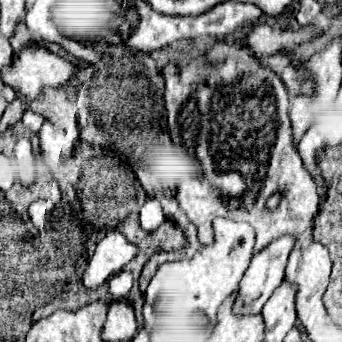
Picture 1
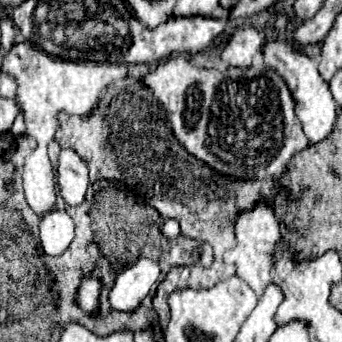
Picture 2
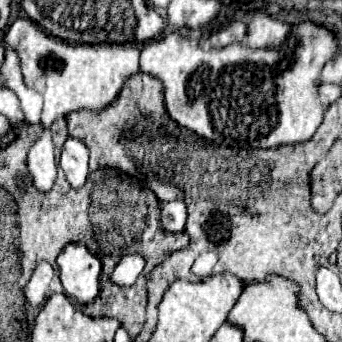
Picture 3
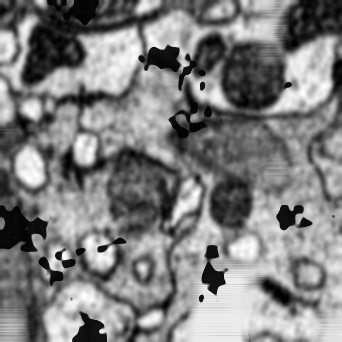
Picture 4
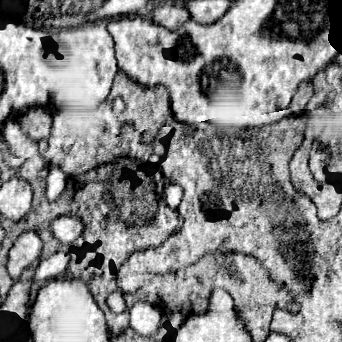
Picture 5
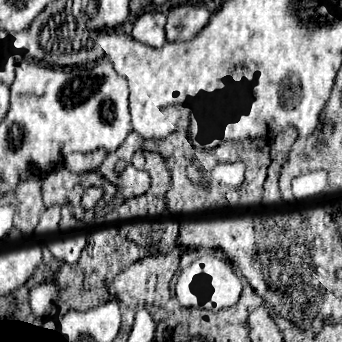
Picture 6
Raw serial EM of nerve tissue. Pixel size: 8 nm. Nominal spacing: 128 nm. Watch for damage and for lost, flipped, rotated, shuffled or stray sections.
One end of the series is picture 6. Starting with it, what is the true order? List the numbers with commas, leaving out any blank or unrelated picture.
6, 5, 4, 3, 2, 1

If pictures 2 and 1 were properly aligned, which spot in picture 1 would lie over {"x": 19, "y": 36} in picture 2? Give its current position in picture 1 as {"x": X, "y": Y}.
{"x": 24, "y": 26}

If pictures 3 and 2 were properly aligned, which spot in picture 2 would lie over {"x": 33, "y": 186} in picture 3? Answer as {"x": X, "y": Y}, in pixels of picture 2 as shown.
{"x": 39, "y": 208}

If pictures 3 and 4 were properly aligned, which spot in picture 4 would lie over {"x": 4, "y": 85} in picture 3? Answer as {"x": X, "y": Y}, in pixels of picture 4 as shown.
{"x": 12, "y": 71}

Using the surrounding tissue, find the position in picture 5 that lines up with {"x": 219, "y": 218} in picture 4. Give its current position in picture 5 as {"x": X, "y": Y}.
{"x": 200, "y": 223}

